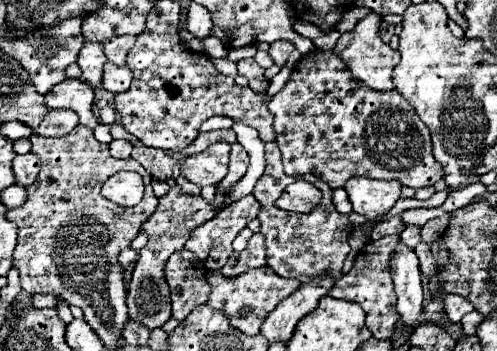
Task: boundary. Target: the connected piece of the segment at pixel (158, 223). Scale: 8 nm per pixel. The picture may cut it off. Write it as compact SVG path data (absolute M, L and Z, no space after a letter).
M172 187L168 195L158 199L156 213L142 225L142 231L148 233L148 245L140 249L140 257L132 271L128 283L128 315L132 321L152 329L162 327L170 319L170 289L164 279L166 259L184 247L190 233L214 217L214 209L202 197L192 197L182 193L180 187Z

